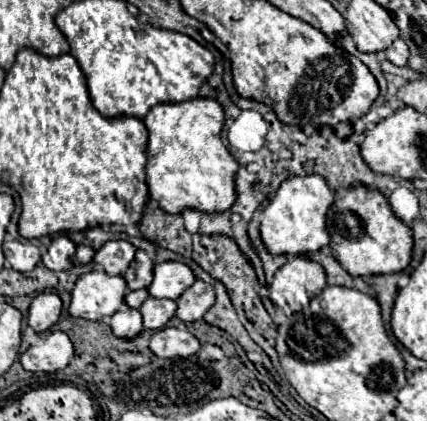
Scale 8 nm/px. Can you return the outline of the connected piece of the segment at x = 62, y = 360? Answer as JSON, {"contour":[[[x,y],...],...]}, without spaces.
{"contour":[[[63,331],[49,333],[41,345],[31,345],[21,353],[19,361],[23,369],[35,373],[51,373],[69,365],[73,357],[73,345]]]}

